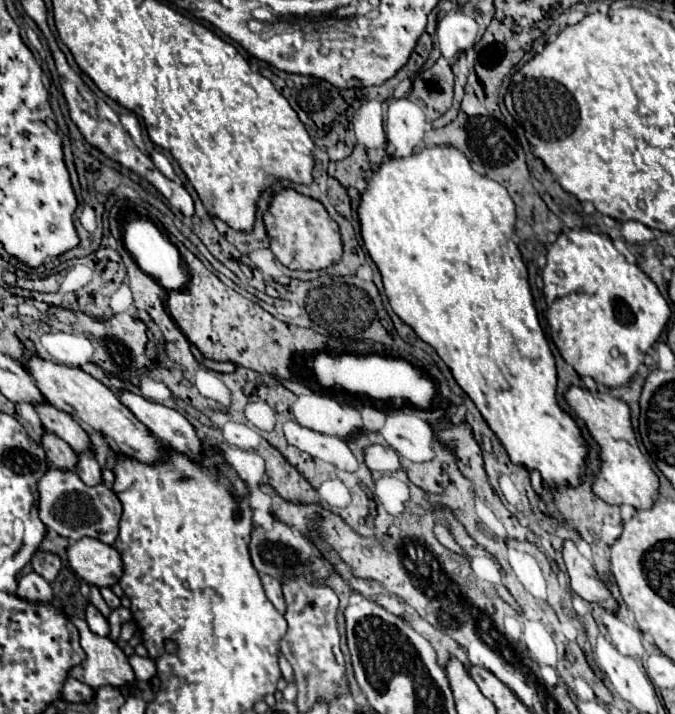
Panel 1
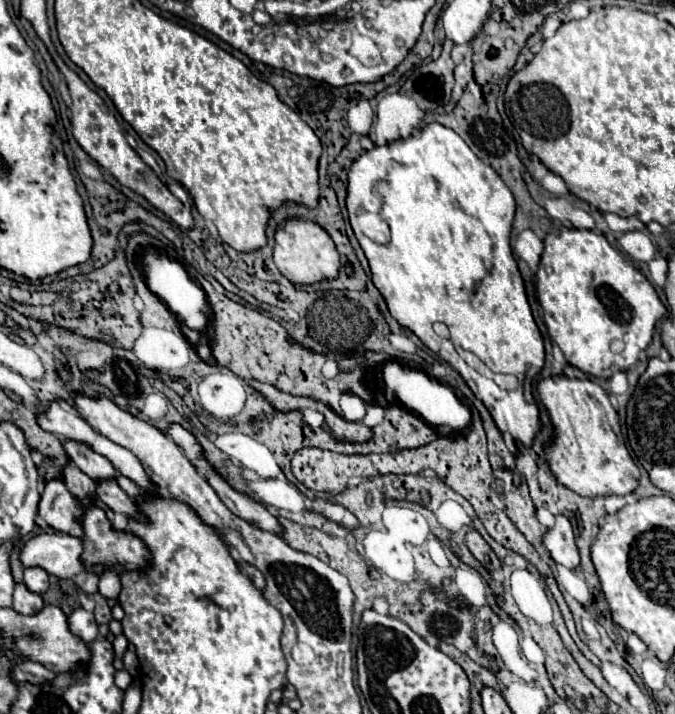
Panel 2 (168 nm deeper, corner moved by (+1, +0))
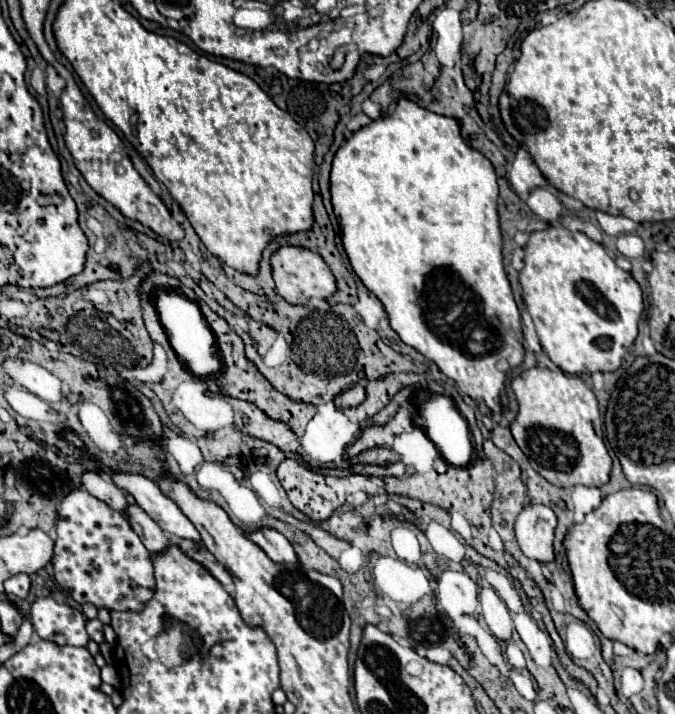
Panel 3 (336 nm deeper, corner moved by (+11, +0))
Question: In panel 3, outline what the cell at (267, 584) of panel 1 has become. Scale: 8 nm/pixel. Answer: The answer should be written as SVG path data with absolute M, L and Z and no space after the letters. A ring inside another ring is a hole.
M178 540L176 544L178 544L178 548L180 548L186 556L190 556L194 562L202 564L202 566L224 586L224 590L232 596L234 584L232 584L232 580L228 580L228 572L224 572L224 568L220 568L220 564L216 564L216 560L212 560L212 554L210 554L204 546L192 544L190 540Z

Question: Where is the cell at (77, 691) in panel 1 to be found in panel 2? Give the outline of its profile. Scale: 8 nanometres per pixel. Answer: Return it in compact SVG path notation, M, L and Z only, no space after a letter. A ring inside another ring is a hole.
M30 660L22 662L14 674L12 674L16 680L20 682L30 682L30 684L46 684L46 682L52 682L56 678L54 672L50 672L48 668L42 668L42 664L34 664Z

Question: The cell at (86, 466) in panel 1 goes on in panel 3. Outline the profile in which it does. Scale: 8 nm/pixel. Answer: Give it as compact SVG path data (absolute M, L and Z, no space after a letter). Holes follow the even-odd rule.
M128 506L128 522L152 556L162 554L170 546L170 540L164 536L164 532L160 532L160 526L140 506Z

